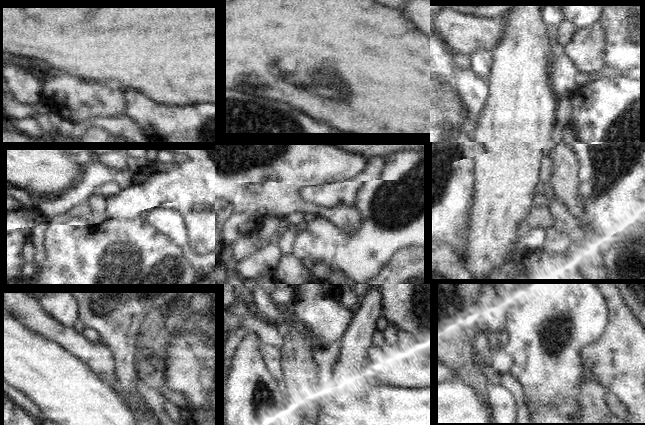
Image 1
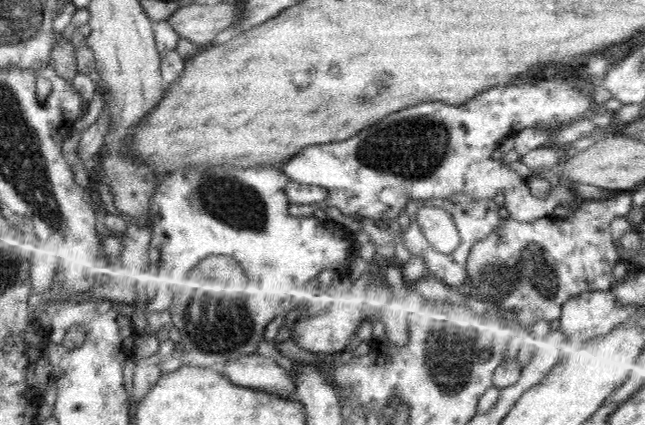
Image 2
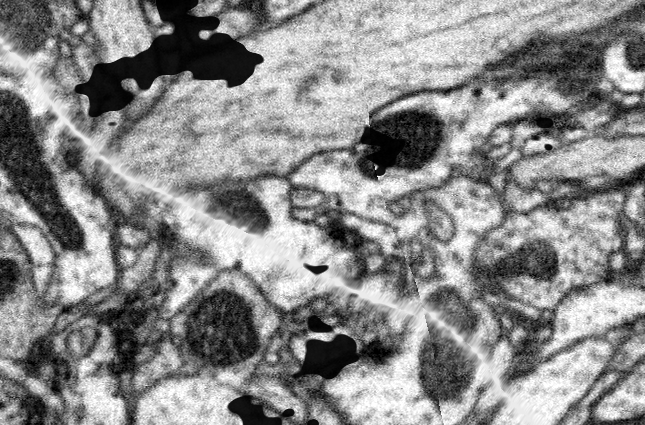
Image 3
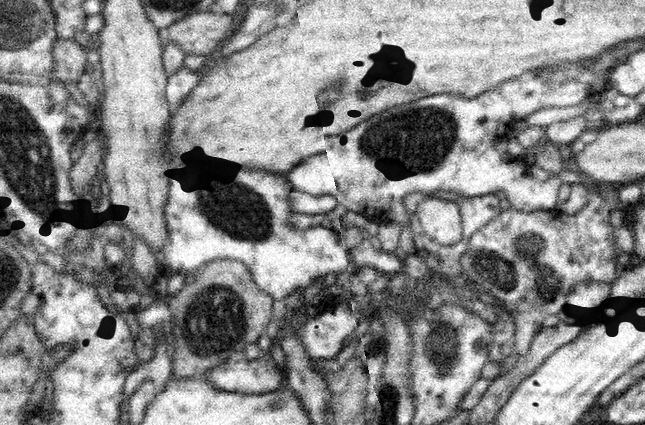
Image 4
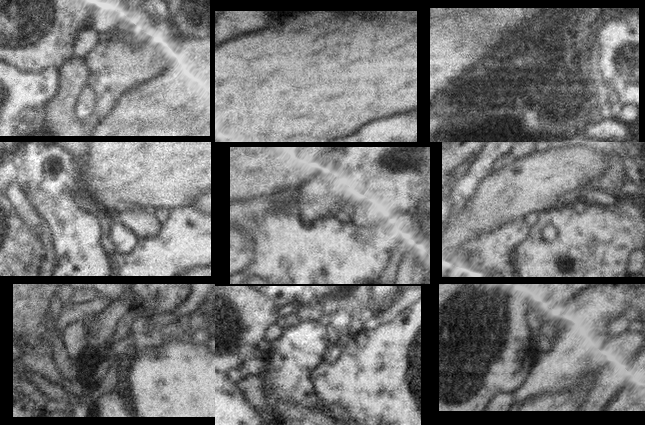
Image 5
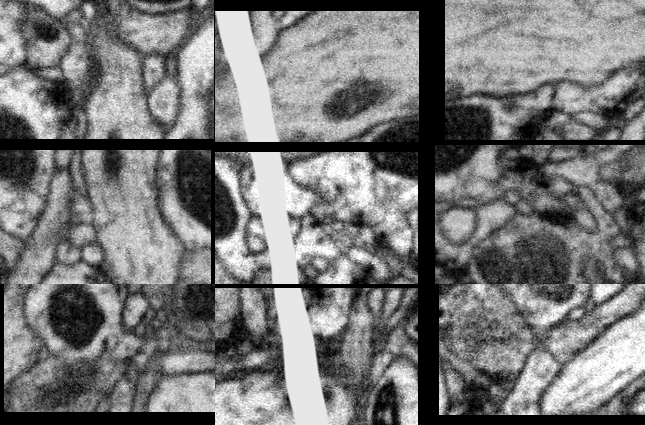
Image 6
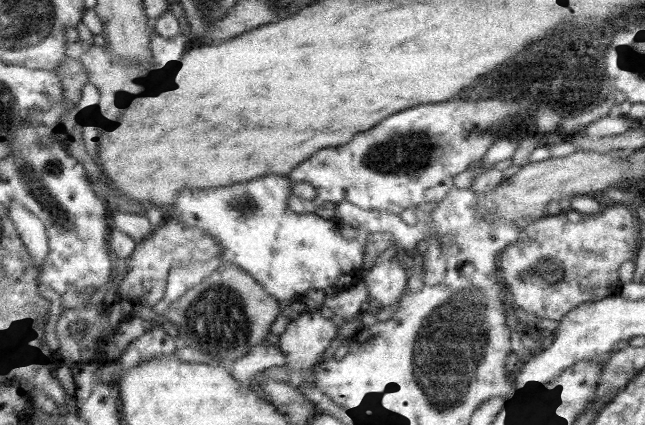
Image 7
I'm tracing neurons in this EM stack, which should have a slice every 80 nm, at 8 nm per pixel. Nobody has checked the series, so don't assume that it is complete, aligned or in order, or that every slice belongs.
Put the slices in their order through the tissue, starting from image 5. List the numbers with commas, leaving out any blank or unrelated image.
5, 7, 3, 2, 4, 1, 6

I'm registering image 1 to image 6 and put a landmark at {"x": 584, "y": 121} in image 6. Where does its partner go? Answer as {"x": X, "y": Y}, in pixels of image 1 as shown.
{"x": 99, "y": 128}

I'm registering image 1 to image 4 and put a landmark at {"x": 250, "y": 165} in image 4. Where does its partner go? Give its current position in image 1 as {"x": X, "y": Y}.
{"x": 401, "y": 155}

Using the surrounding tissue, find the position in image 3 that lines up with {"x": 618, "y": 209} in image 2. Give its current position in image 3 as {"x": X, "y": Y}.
{"x": 616, "y": 199}

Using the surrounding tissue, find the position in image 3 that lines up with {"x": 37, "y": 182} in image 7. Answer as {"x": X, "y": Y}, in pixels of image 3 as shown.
{"x": 44, "y": 193}

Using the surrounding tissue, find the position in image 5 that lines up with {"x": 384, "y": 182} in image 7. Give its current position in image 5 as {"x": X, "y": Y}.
{"x": 392, "y": 183}

